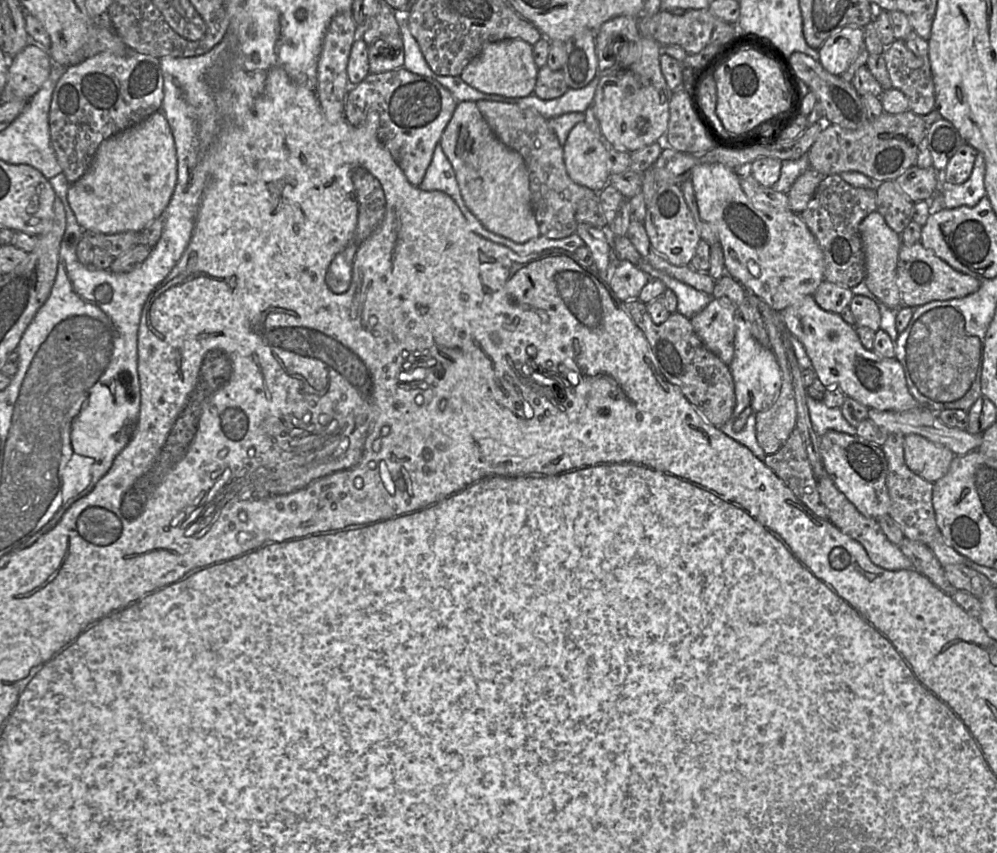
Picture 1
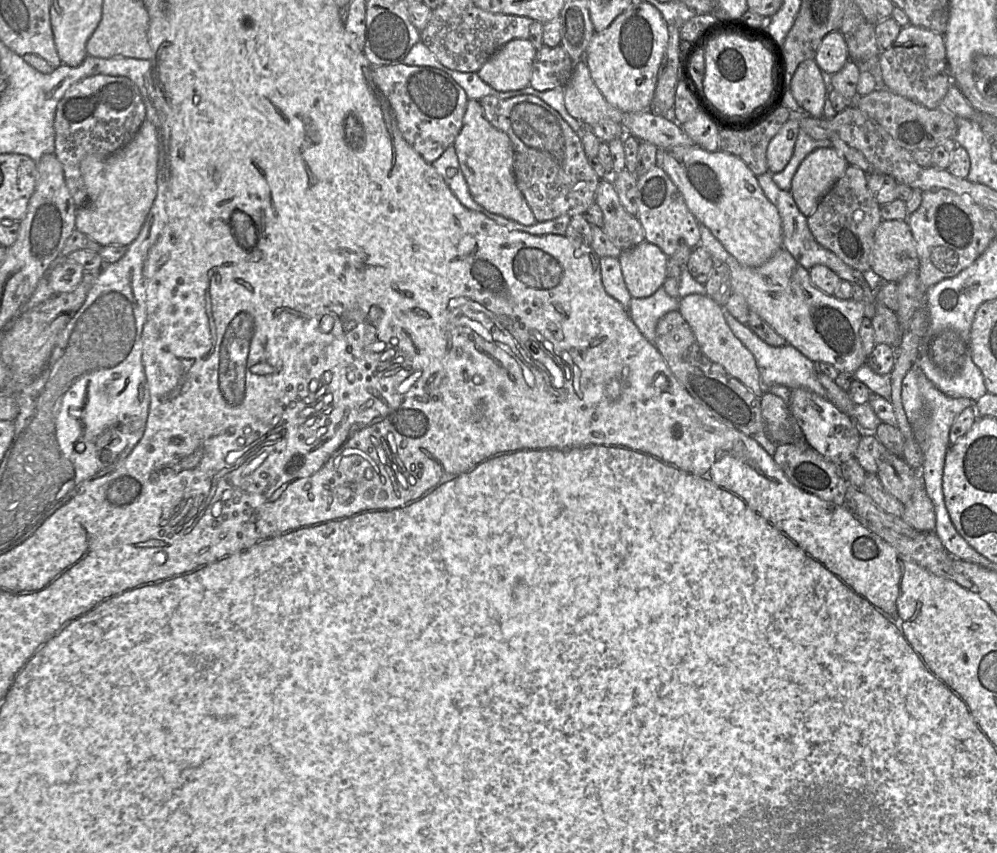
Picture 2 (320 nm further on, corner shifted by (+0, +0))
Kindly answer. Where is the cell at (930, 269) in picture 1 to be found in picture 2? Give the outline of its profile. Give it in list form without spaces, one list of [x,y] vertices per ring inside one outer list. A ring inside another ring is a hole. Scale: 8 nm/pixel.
[[[883,220],[871,252],[871,270],[885,282],[897,283],[920,265],[915,240],[906,220]]]

